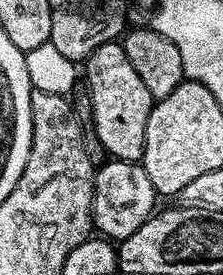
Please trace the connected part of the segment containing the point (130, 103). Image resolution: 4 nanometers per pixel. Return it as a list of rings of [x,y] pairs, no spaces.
[[[109,41],[104,43],[104,47],[96,47],[96,51],[92,51],[92,55],[86,58],[84,89],[90,94],[92,103],[92,115],[94,116],[92,132],[100,139],[102,148],[111,158],[120,161],[141,162],[144,151],[144,131],[148,131],[148,115],[152,111],[156,99],[148,91],[148,87],[144,87],[144,79],[140,79],[140,75],[136,75],[136,67],[132,67],[132,63],[128,63],[128,55],[122,44],[118,41]]]

